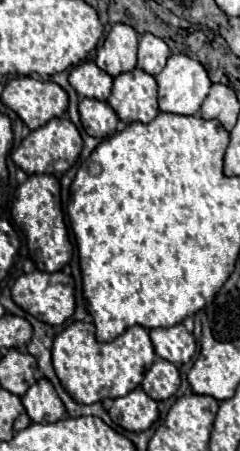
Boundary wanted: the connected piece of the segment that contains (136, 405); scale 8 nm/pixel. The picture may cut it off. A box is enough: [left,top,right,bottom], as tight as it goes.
[108,388,158,432]

